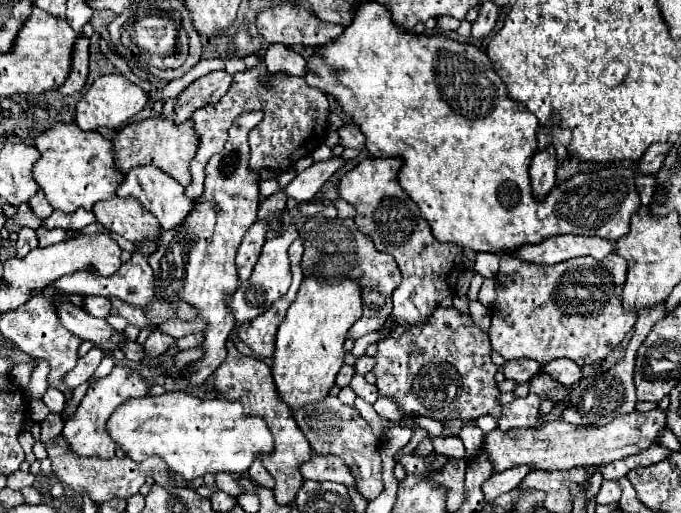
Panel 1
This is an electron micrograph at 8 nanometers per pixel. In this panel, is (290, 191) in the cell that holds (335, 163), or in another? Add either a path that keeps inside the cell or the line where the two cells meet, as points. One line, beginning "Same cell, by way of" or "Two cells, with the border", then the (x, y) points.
Same cell, by way of (311, 176)

